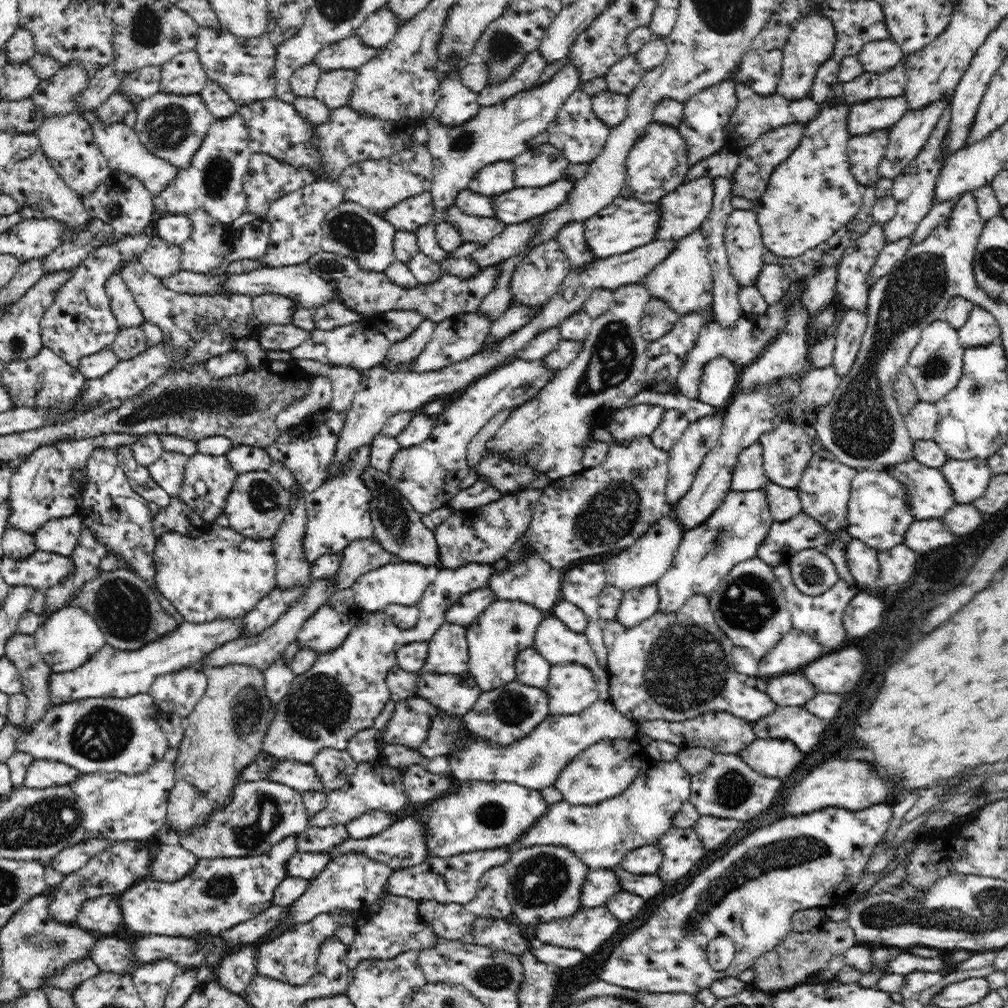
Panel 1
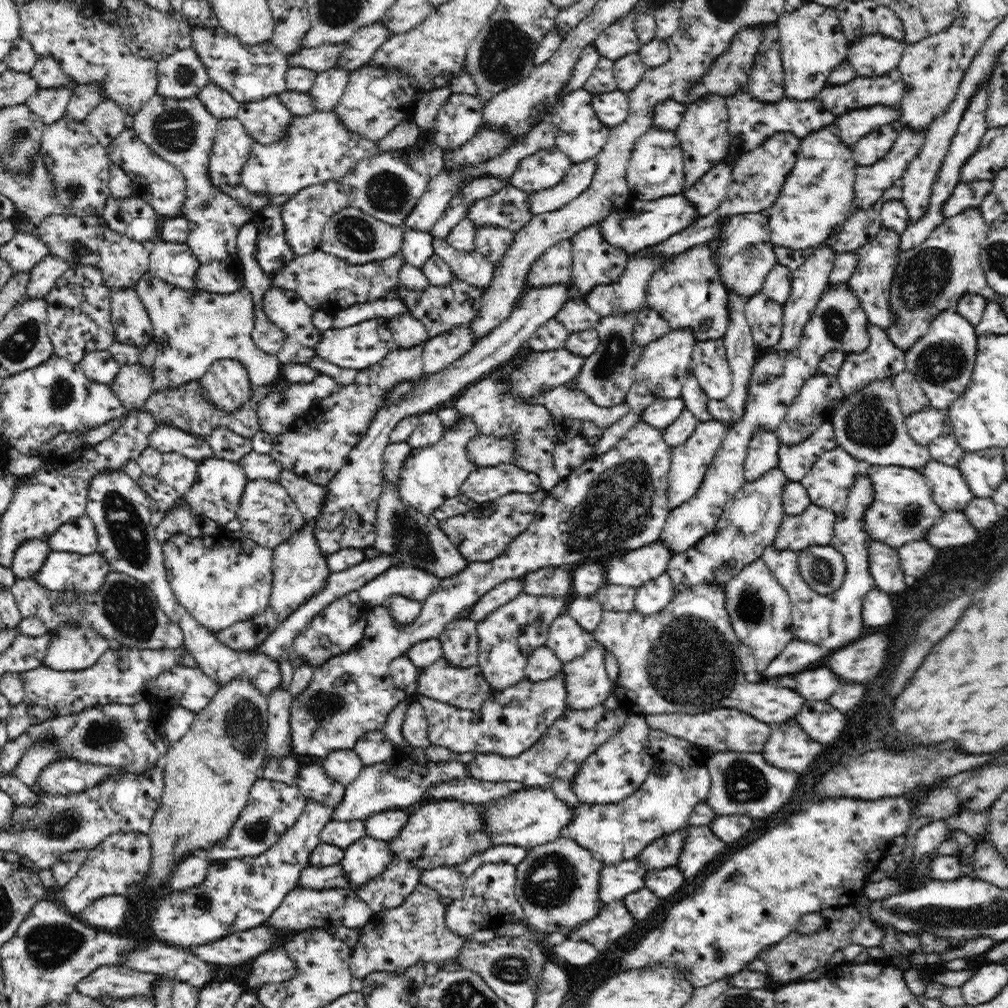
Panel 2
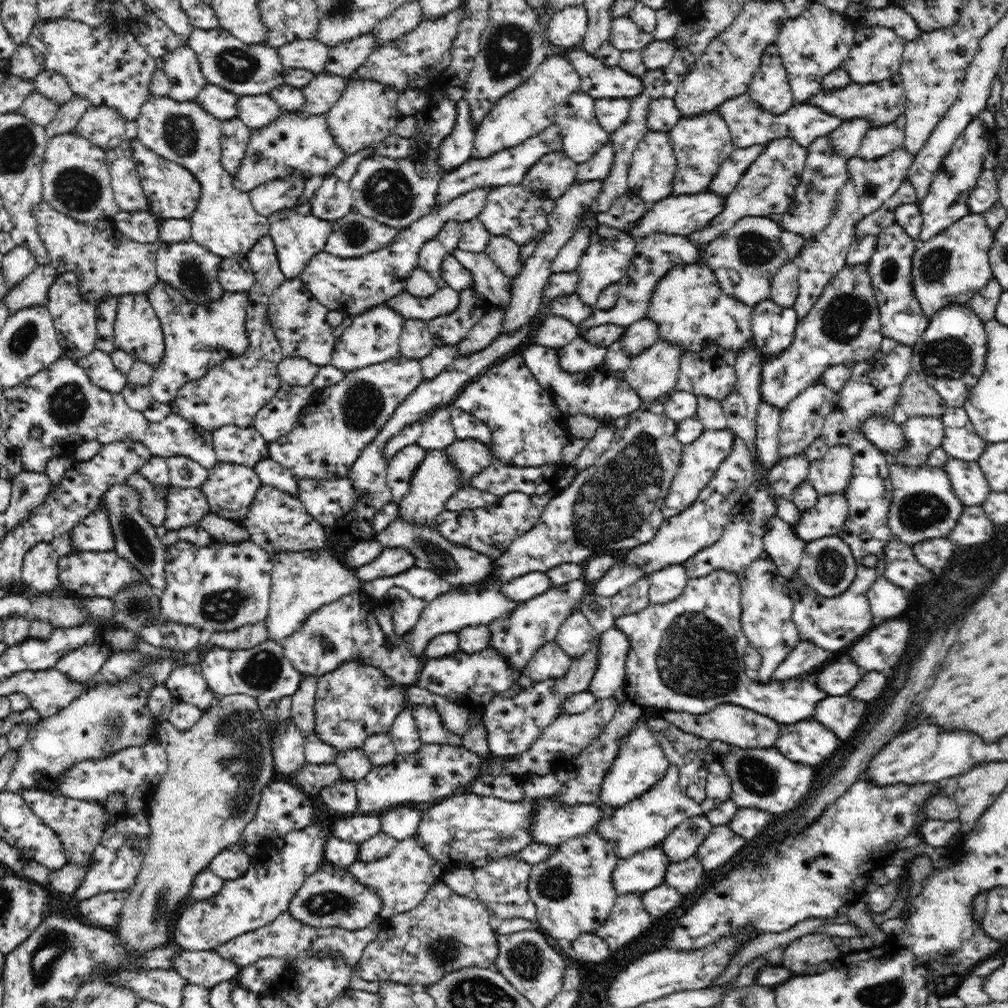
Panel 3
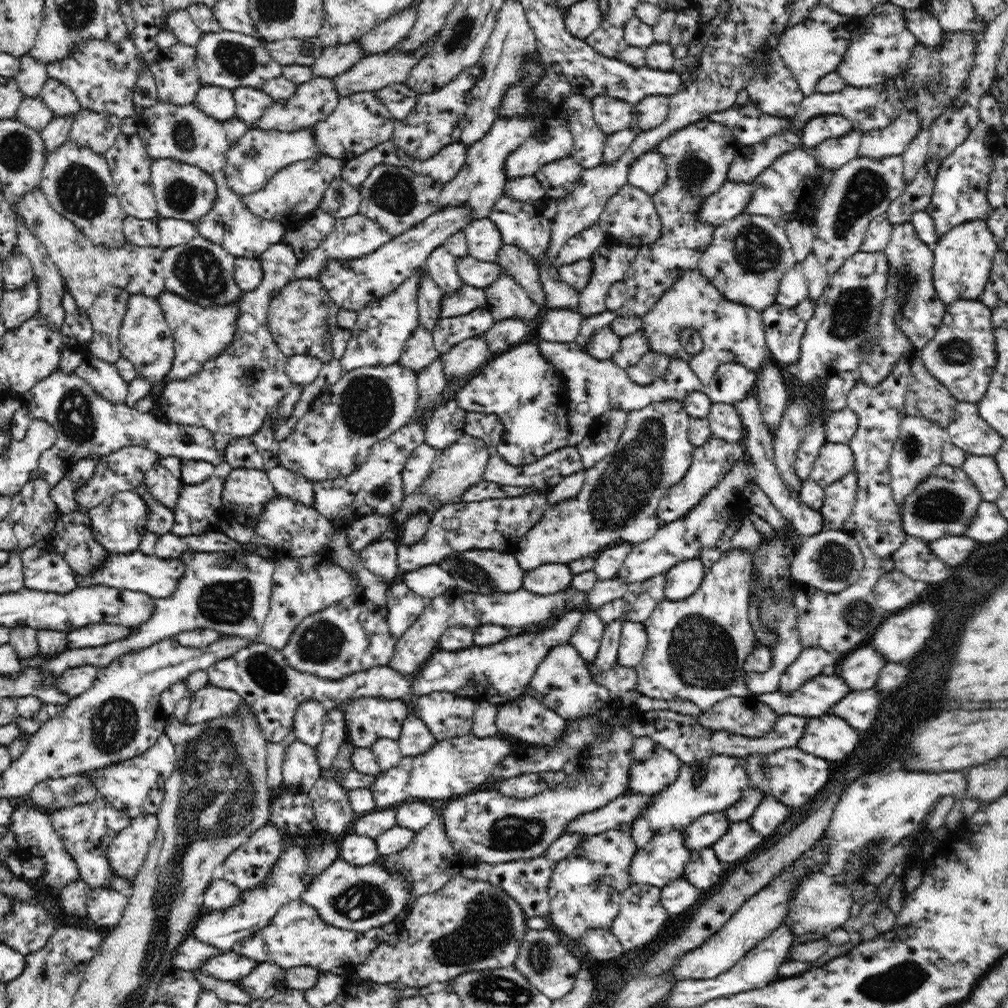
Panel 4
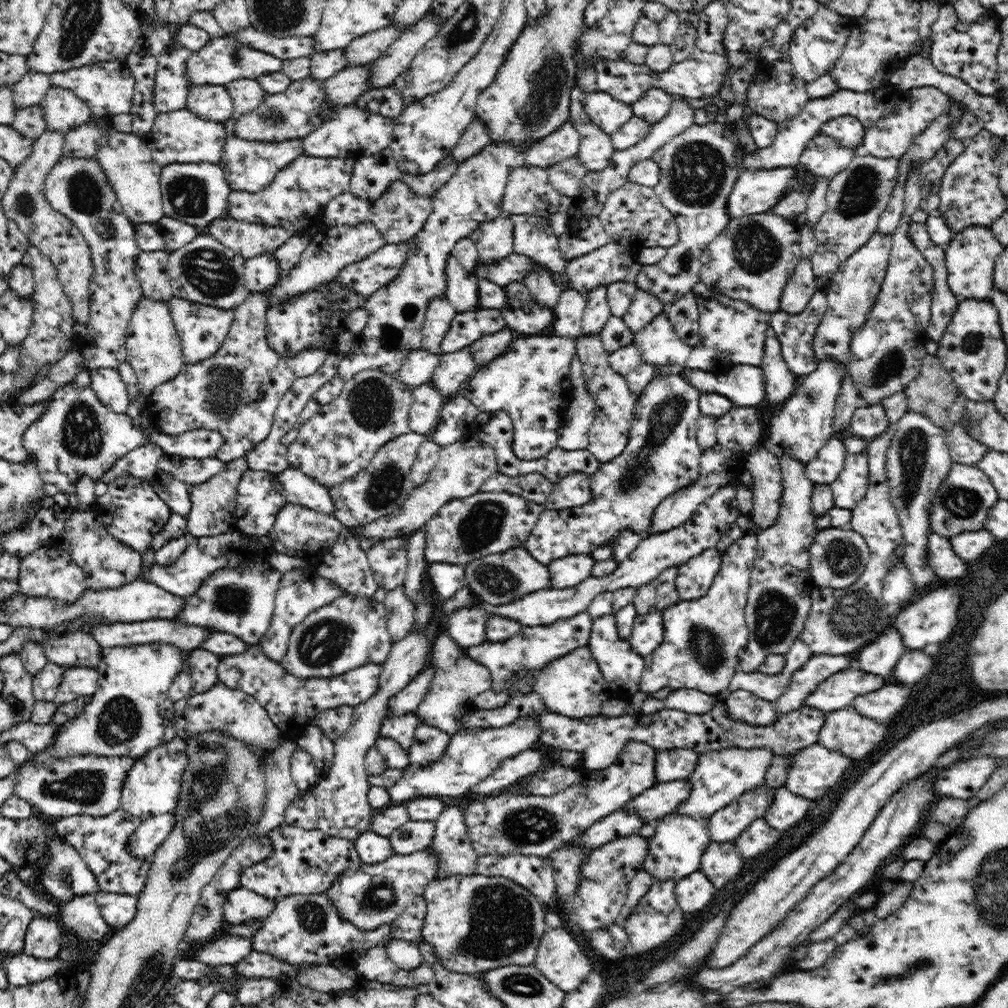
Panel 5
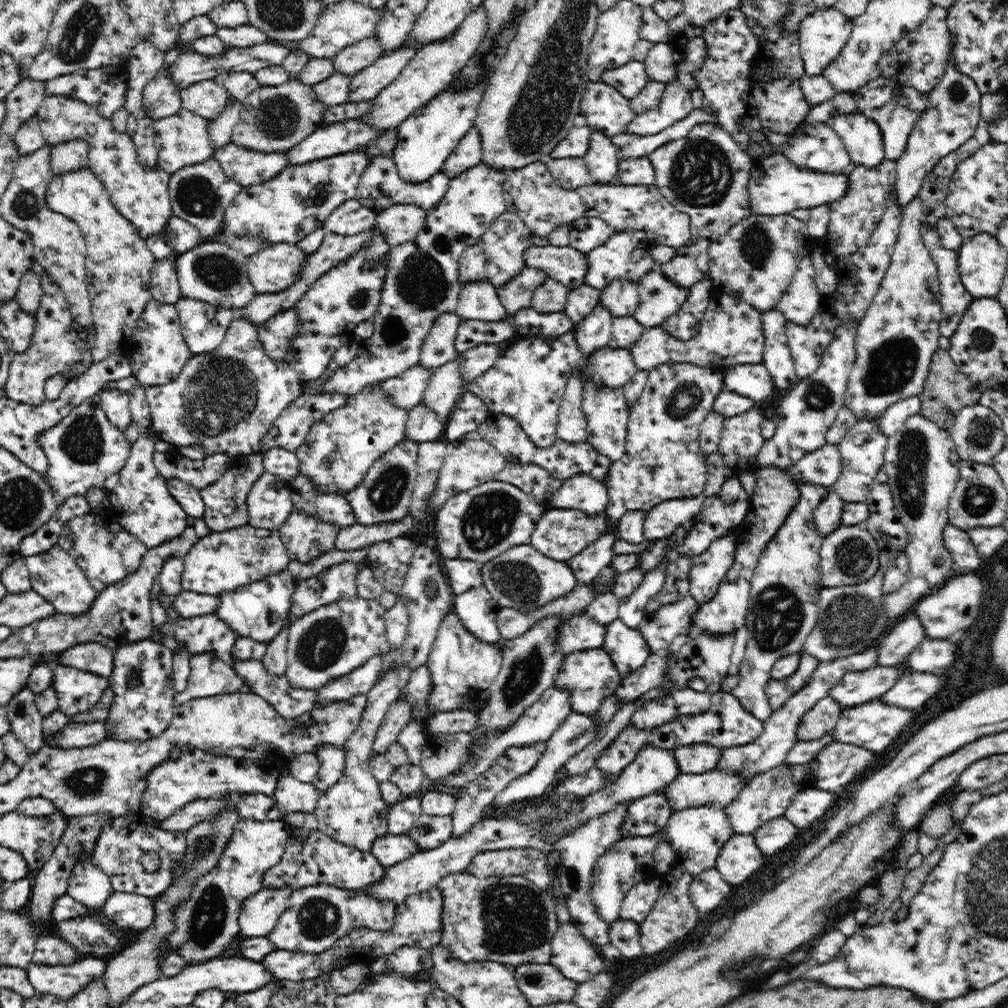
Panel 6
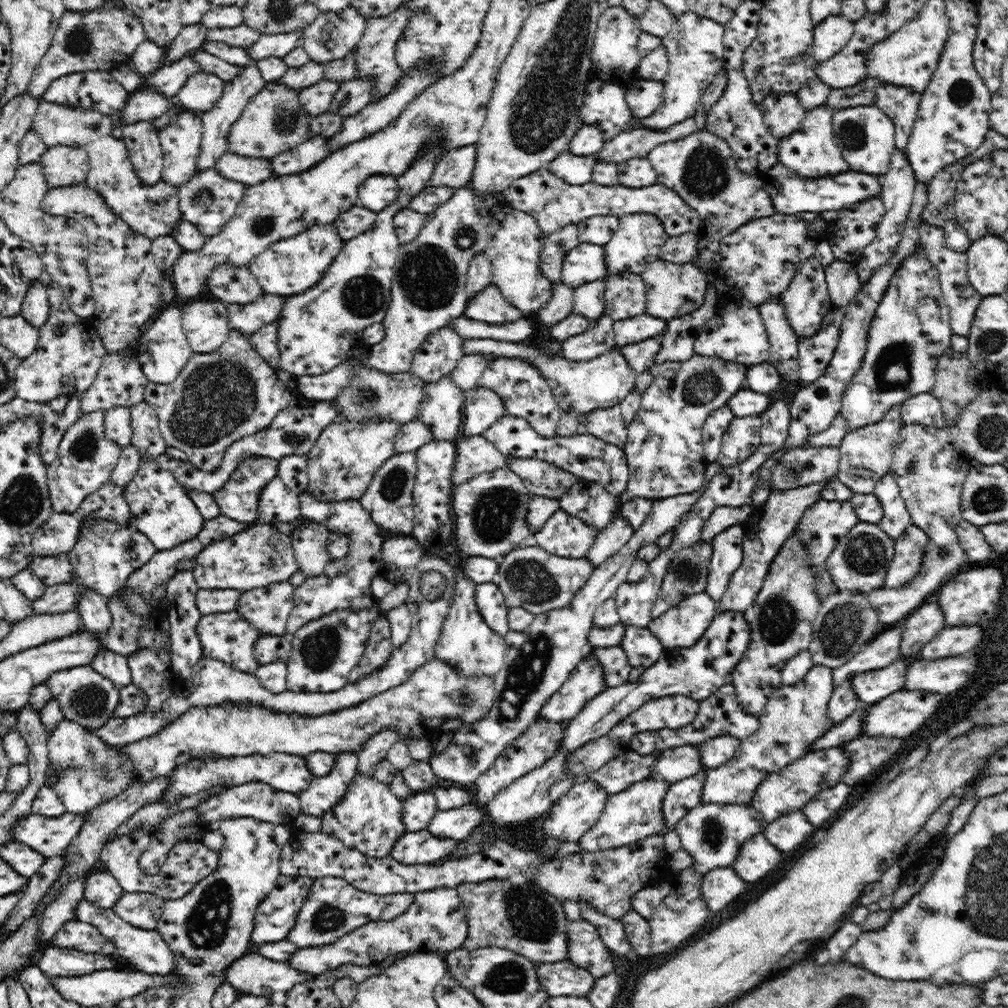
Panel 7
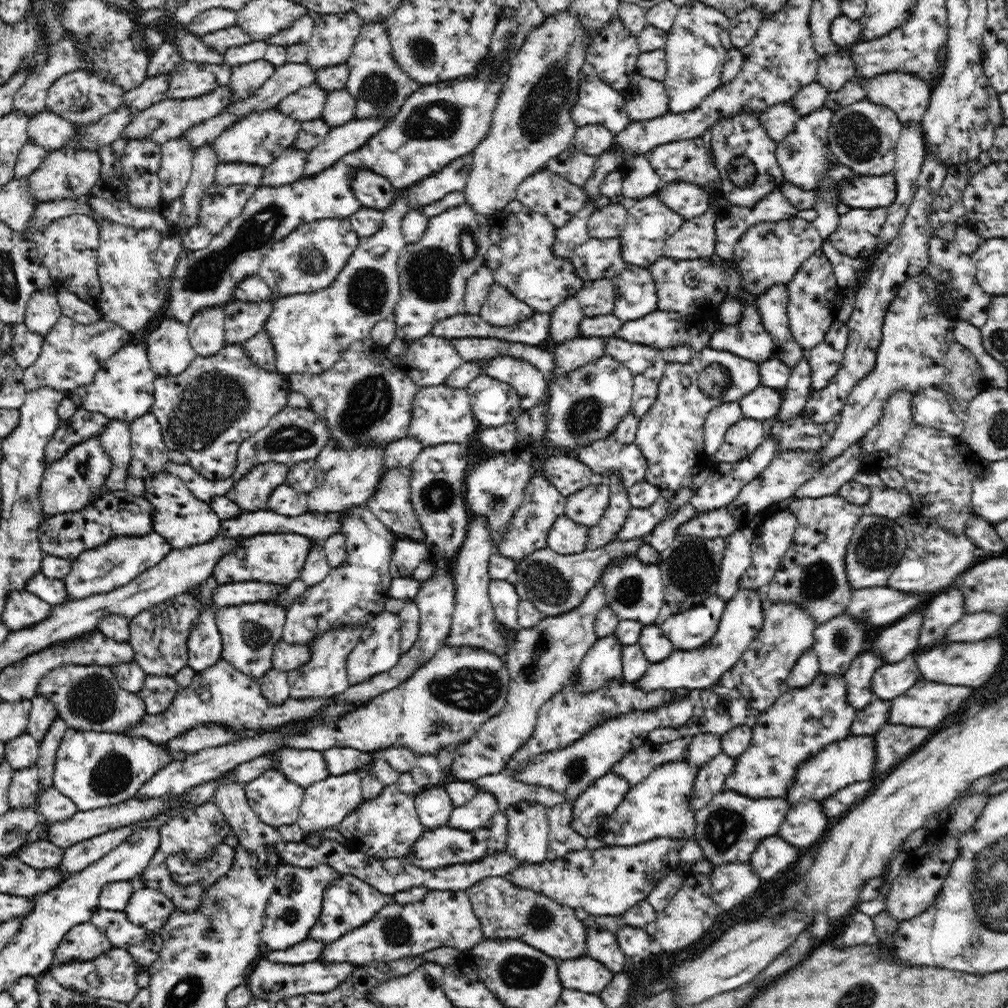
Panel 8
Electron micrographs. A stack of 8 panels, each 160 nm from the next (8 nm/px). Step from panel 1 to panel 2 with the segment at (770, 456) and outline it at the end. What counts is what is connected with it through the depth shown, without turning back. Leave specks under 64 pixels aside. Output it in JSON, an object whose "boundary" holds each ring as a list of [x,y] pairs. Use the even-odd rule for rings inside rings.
{"boundary":[[[829,421],[817,426],[802,441],[792,445],[779,442],[776,467],[782,470],[788,482],[800,483],[821,455],[838,447]]]}

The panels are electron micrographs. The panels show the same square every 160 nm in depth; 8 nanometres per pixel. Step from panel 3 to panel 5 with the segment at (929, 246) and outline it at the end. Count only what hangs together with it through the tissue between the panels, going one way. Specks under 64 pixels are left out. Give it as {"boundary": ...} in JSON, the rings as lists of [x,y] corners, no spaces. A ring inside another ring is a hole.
{"boundary":[[[968,226],[954,233],[952,240],[944,247],[946,283],[956,298],[984,300],[989,299],[993,288],[994,264],[1003,244],[996,239],[989,227]]]}

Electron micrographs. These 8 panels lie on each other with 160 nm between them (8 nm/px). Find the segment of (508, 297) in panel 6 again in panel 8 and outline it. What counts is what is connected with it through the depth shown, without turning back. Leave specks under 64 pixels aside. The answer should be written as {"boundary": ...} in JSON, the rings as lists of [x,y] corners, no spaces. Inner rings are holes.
{"boundary":[[[594,205],[581,208],[562,228],[554,232],[552,255],[558,259],[568,259],[574,254],[577,246],[584,244],[588,236],[588,216],[595,211]]]}

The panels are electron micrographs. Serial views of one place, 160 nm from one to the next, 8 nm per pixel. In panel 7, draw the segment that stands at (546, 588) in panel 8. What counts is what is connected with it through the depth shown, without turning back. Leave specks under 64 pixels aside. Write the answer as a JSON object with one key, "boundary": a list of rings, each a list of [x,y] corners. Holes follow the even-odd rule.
{"boundary":[[[530,542],[526,546],[516,547],[498,560],[496,577],[492,582],[498,585],[498,591],[504,595],[508,608],[520,607],[537,615],[568,606],[574,595],[586,584],[593,569],[586,557],[556,556]]]}

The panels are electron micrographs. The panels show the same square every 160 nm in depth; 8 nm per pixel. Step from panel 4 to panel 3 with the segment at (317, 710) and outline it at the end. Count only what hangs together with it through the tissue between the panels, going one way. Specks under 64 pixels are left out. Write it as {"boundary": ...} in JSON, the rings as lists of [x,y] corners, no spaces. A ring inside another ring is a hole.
{"boundary":[[[302,675],[296,692],[292,694],[291,719],[305,736],[314,728],[314,702],[317,678]]]}

